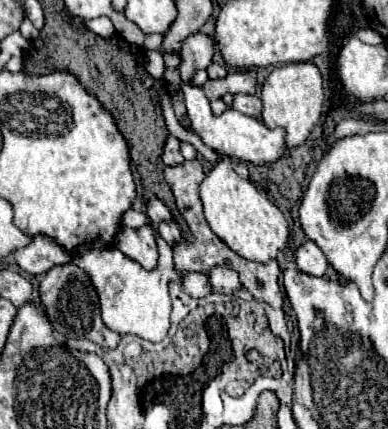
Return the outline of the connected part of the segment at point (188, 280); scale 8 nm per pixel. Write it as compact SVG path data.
M189 272L183 278L183 290L193 298L203 298L213 294L213 288L209 288L209 276L205 276L203 272Z

